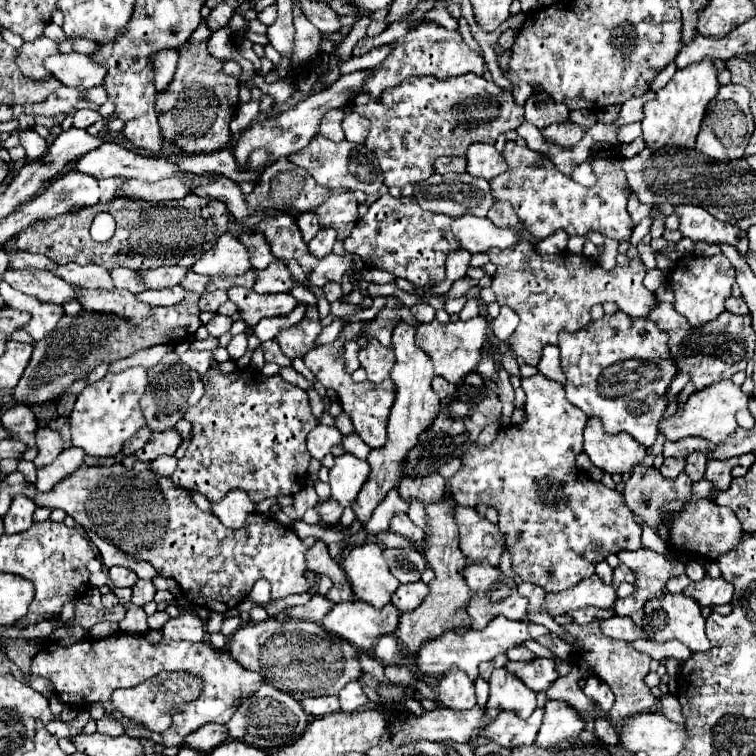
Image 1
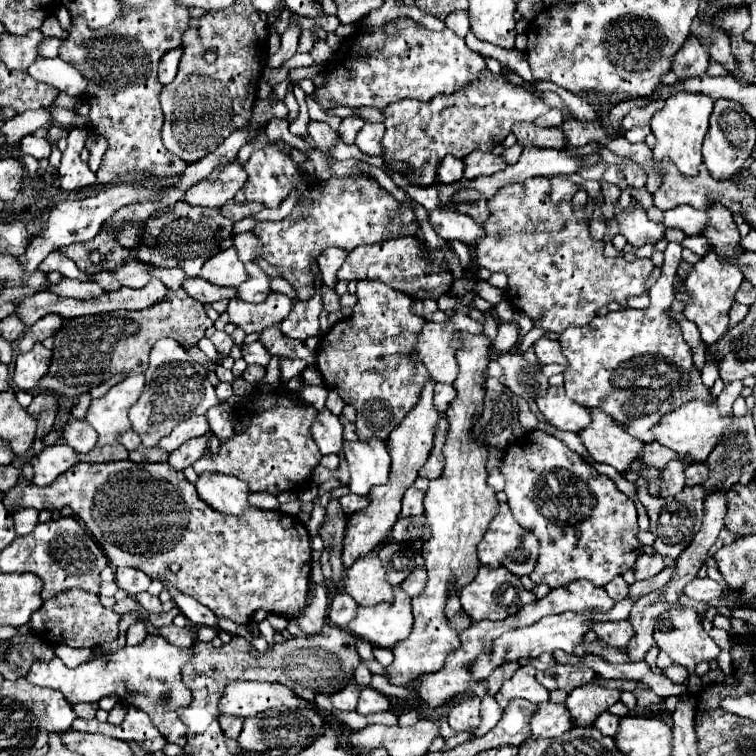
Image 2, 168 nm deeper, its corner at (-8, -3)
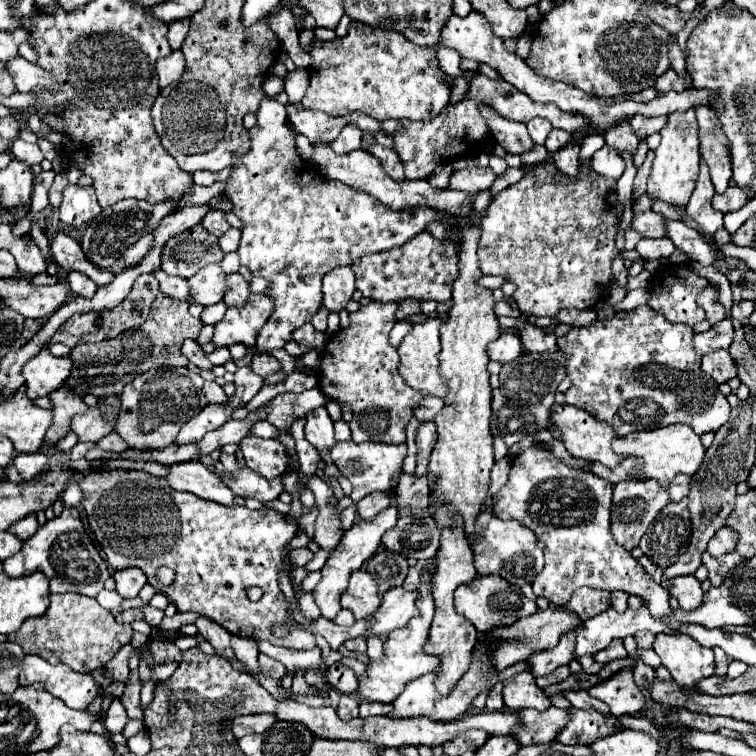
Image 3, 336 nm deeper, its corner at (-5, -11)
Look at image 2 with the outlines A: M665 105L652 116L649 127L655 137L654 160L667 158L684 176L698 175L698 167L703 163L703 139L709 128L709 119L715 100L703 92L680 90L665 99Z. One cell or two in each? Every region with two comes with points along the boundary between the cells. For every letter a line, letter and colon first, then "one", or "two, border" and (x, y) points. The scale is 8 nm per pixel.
A: one

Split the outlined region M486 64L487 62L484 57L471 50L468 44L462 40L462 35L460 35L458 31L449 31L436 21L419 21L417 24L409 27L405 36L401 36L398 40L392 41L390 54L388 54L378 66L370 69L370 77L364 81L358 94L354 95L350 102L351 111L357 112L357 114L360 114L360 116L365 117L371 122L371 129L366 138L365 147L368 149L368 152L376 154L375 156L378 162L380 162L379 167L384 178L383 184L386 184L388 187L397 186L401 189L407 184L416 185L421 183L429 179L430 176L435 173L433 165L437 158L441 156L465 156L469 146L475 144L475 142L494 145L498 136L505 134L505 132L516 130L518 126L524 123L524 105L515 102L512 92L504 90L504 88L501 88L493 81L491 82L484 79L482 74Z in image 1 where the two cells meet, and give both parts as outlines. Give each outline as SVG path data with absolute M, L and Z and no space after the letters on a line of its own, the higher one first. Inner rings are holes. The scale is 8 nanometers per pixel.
M419 21L409 27L405 36L392 41L390 54L378 66L370 69L370 77L364 81L358 93L380 97L387 88L417 76L434 76L438 80L469 73L483 76L486 64L484 57L471 50L458 31L449 31L436 21Z
M472 73L438 80L417 76L387 88L380 97L358 93L350 102L351 111L371 122L365 141L368 152L376 154L386 186L416 185L434 174L434 162L441 156L465 156L475 142L495 144L498 136L516 130L524 121L524 105L515 102L512 92Z

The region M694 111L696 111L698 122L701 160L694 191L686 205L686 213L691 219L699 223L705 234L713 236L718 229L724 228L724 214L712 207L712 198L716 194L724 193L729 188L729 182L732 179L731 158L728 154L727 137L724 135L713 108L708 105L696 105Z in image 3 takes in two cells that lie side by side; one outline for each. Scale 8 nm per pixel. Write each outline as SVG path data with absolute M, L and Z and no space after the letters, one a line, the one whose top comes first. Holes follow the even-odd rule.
M696 105L694 111L698 122L701 160L709 166L710 179L716 194L724 193L732 179L727 137L711 106Z
M700 160L699 174L686 213L694 219L705 234L714 235L718 229L724 228L724 214L712 207L712 198L716 195L710 179L709 166Z

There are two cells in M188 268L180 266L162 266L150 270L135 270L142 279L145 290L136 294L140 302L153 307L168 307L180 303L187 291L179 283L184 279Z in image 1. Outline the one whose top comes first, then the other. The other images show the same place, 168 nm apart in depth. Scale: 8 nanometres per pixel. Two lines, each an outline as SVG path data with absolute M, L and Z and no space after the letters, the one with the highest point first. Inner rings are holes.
M162 266L150 270L135 270L135 274L142 279L145 289L162 290L162 288L179 285L188 268L180 266Z
M180 285L162 288L162 290L145 289L136 294L140 302L150 304L153 307L168 307L180 303L186 297L187 291Z

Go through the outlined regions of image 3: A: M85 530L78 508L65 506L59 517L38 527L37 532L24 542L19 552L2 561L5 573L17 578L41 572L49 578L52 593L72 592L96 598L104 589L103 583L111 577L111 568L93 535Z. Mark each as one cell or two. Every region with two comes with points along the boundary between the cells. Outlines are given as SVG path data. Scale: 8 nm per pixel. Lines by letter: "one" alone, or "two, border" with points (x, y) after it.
A: one

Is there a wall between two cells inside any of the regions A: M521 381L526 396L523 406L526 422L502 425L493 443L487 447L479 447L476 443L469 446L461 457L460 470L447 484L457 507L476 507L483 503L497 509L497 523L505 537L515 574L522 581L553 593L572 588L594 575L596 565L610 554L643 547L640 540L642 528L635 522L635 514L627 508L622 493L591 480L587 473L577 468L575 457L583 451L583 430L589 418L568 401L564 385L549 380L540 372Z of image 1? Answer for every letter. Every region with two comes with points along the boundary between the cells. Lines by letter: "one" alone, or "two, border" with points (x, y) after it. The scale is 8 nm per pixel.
A: one

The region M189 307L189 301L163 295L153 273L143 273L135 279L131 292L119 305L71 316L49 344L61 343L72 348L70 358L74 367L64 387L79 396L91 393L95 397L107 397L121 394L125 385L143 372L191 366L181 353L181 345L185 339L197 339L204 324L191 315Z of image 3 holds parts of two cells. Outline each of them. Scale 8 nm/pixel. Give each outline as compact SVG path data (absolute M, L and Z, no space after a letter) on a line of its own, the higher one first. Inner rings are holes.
M143 273L135 279L131 292L123 299L119 305L112 309L102 309L101 311L88 311L71 316L50 340L50 346L61 343L75 348L80 343L98 343L104 340L114 339L124 333L146 323L147 316L150 315L152 303L158 298L160 283L153 273Z
M159 292L158 298L152 303L146 323L124 331L114 339L98 343L80 343L72 348L70 358L73 359L74 367L71 378L67 379L64 387L79 396L91 393L95 397L107 397L121 394L125 385L143 372L156 368L191 366L190 361L181 353L181 345L185 339L197 339L204 324L200 318L191 315L189 307L189 301L170 299Z

